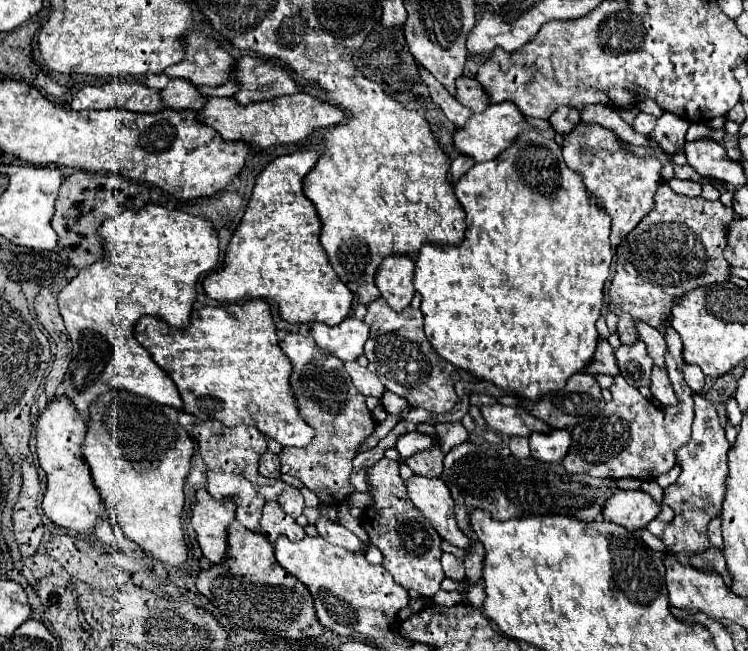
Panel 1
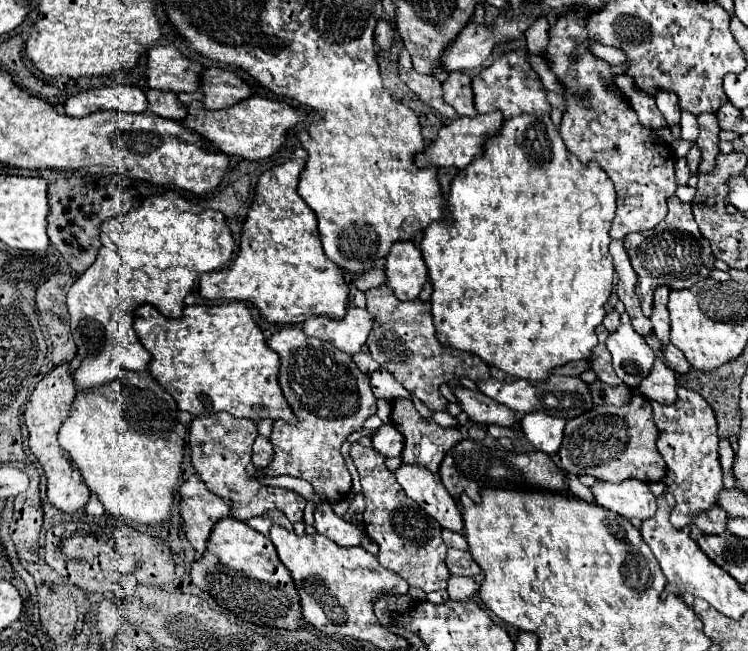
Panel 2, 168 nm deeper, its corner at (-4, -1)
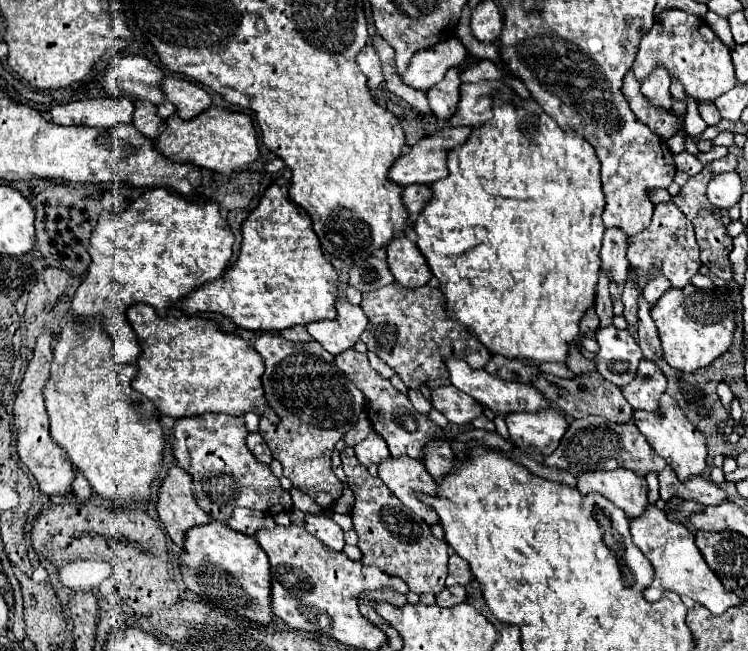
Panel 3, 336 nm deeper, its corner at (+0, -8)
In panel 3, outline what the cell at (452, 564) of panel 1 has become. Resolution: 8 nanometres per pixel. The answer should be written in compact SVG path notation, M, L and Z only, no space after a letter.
M452 554L448 560L448 578L446 578L446 586L452 584L462 584L466 586L472 580L472 572L470 572L470 564L466 560L462 560L460 556Z

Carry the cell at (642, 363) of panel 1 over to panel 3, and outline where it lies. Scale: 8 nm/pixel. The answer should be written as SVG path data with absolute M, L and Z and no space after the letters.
M614 326L600 328L596 332L600 350L596 354L598 372L618 388L634 380L638 372L638 362L642 360L642 350L628 330L618 330Z

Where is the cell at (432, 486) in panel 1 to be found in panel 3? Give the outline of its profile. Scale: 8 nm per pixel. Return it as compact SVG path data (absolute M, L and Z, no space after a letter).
M402 456L402 458L388 458L384 462L380 462L378 466L380 478L382 482L414 512L418 514L426 524L438 524L438 514L426 506L424 502L420 502L416 498L416 492L434 496L438 490L436 480L426 472L424 464L418 460L412 460L410 456Z

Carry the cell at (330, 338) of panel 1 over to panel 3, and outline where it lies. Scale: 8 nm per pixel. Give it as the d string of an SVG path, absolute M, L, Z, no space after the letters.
M338 300L336 310L338 316L334 320L312 322L306 326L310 336L334 356L352 348L368 326L368 316L360 306L352 306L348 300Z

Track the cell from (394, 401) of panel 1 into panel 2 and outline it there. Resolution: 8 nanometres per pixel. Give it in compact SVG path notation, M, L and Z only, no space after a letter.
M398 397L398 399L392 399L392 413L390 413L390 421L392 425L402 433L404 437L404 449L402 449L402 461L404 463L418 463L418 465L424 465L426 469L430 469L432 473L438 473L438 467L446 455L448 449L452 449L458 441L462 441L462 433L458 429L452 429L452 427L440 427L436 421L432 419L424 419L414 403L406 397Z

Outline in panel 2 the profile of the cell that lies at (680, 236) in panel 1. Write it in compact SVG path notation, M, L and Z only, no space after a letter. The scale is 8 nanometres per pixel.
M676 195L668 199L666 221L662 221L650 231L630 233L630 237L624 239L624 245L630 255L632 267L638 275L636 295L640 299L640 307L646 317L650 317L652 313L652 297L658 285L668 285L670 289L686 289L688 285L706 279L714 269L714 255L710 243L698 231L690 203L682 203Z

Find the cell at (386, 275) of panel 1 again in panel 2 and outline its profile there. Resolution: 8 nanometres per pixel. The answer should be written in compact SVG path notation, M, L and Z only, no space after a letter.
M396 241L386 257L388 285L402 301L416 299L428 281L428 267L414 241Z

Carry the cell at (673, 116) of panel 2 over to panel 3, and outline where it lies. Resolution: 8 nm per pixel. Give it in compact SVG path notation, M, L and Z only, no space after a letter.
M656 68L644 82L642 82L642 94L654 104L656 108L670 110L672 108L672 96L670 96L670 76L664 68Z

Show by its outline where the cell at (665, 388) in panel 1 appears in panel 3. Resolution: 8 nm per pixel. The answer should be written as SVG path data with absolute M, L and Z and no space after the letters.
M642 360L636 378L622 388L624 398L634 410L654 410L660 406L660 396L666 390L666 376L662 370L650 362Z

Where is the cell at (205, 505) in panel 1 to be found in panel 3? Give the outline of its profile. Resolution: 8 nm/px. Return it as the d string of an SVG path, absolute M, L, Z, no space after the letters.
M172 468L160 484L156 510L168 536L180 548L184 548L184 538L190 528L210 522L210 516L196 504L192 478L182 468Z

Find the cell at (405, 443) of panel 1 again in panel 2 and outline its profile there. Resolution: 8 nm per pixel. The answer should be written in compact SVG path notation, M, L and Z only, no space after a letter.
M380 425L372 435L372 447L384 457L400 457L402 435L392 425Z

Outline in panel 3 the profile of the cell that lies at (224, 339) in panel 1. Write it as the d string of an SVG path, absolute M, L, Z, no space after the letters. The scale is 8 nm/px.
M134 304L126 316L142 348L132 386L154 400L164 416L178 420L206 412L230 416L248 412L264 416L268 412L262 388L262 356L240 336L224 332L214 320L188 316L176 308L162 318L152 306Z

